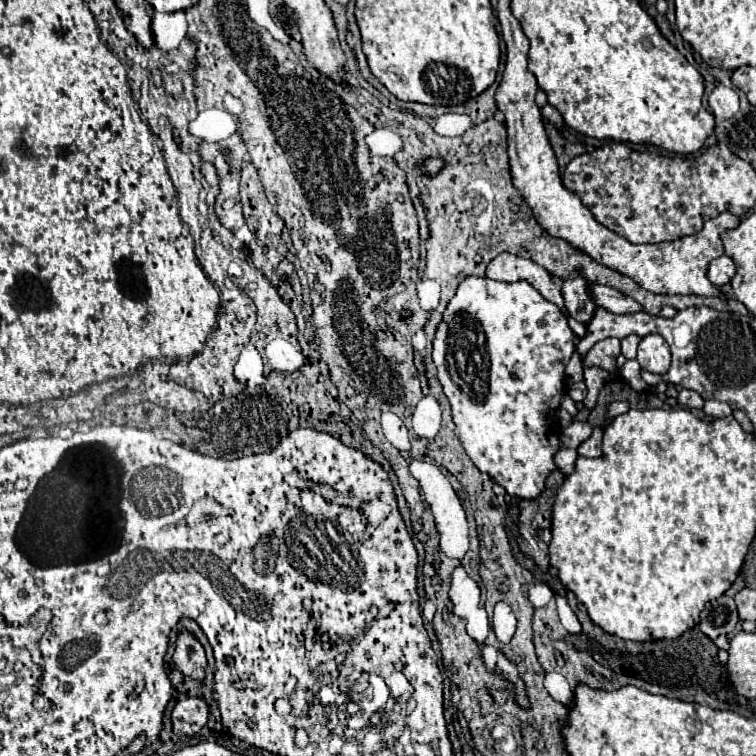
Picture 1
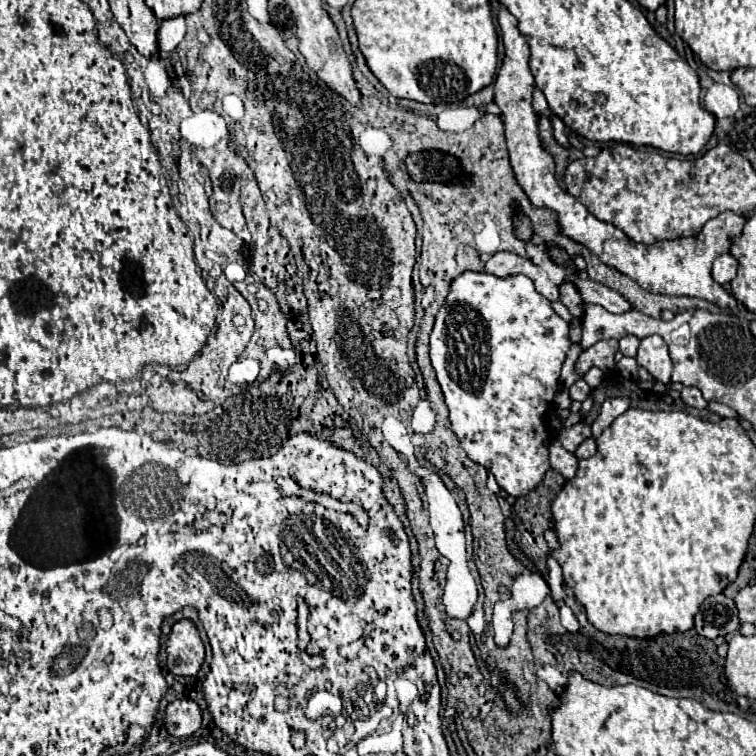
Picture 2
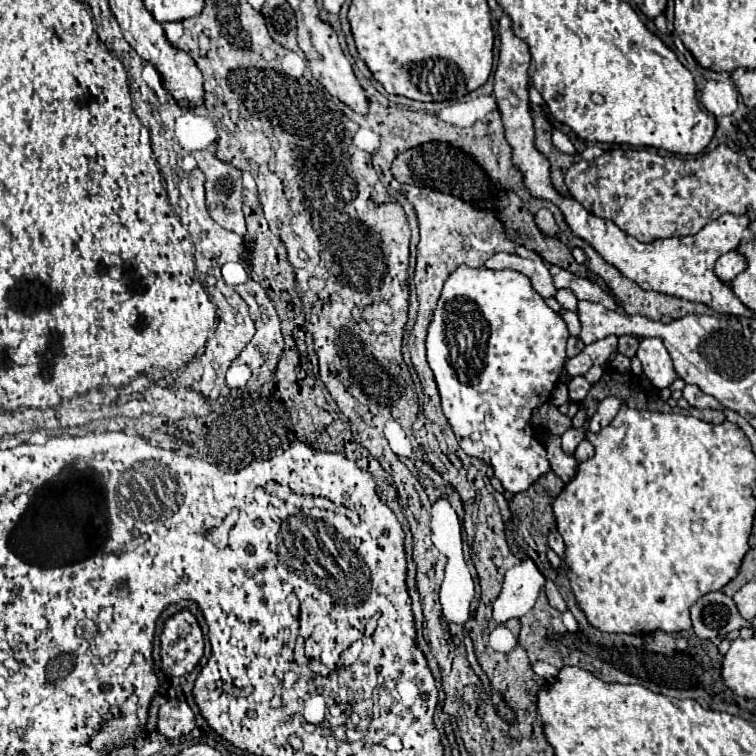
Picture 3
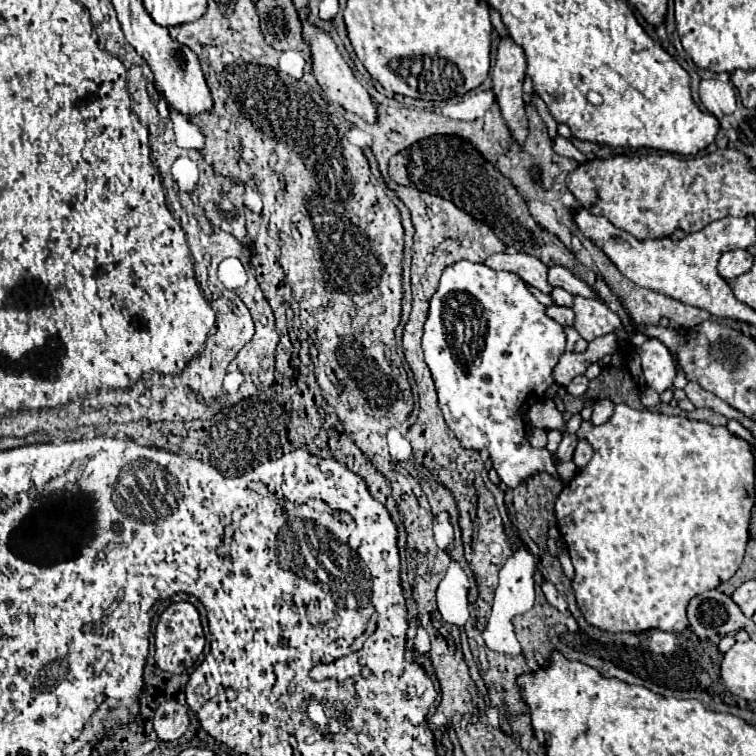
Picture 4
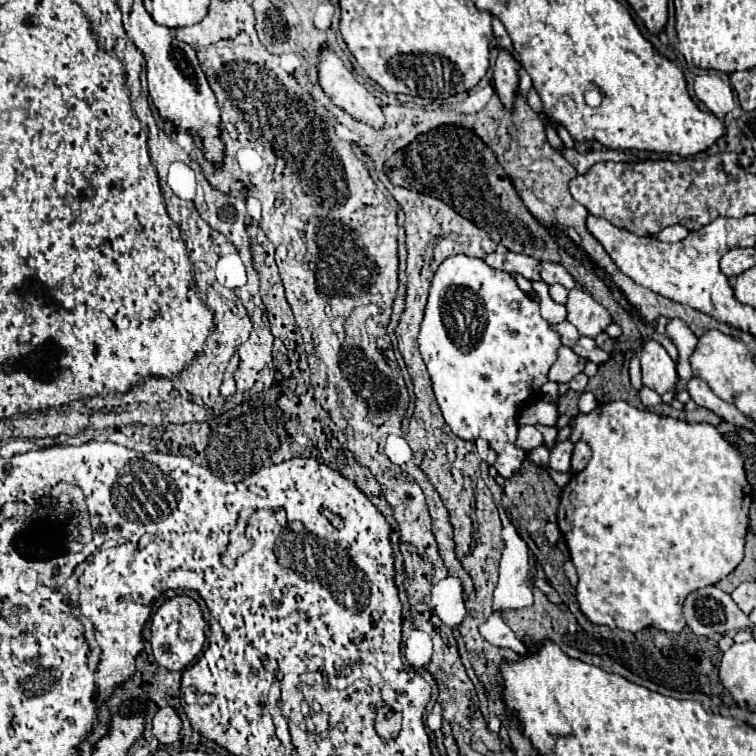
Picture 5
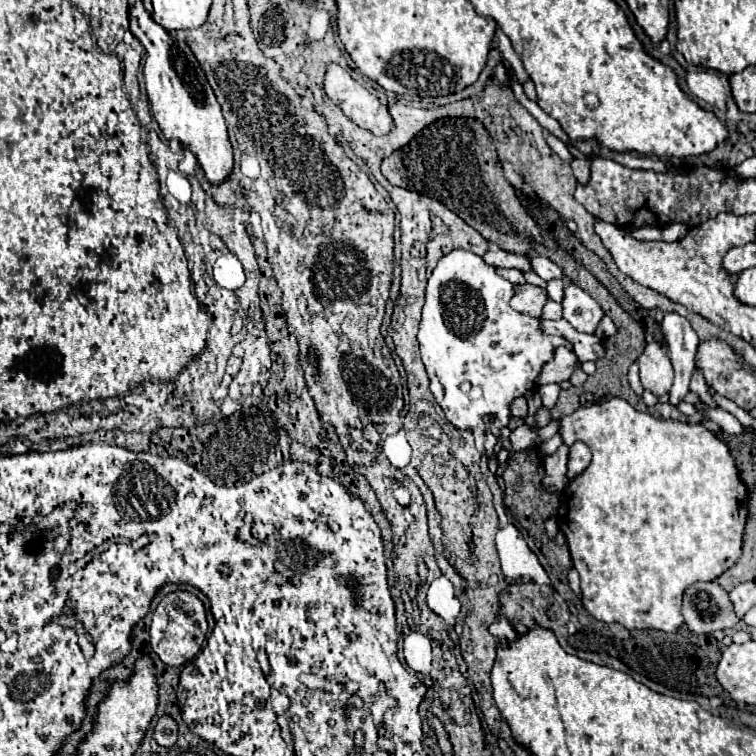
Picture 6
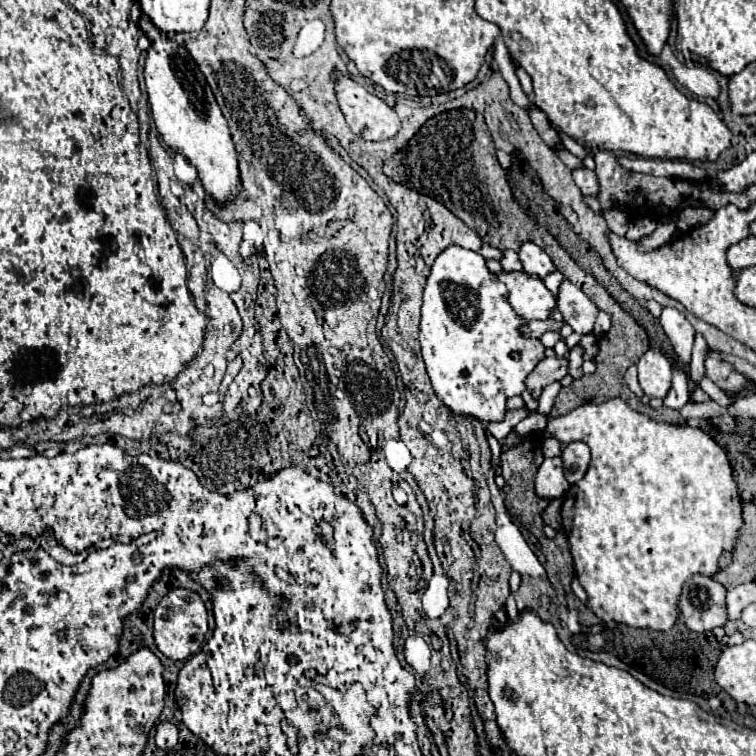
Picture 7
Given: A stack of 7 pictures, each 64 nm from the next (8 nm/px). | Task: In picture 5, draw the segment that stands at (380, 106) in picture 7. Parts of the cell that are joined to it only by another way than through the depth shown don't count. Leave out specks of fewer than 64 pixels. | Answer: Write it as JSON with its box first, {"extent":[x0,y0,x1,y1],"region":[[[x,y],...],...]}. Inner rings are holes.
{"extent":[318,46,384,128],"region":[[[322,46],[318,60],[318,82],[326,96],[356,120],[380,128],[384,124],[384,114],[378,100],[360,86],[336,52],[330,50],[330,46]]]}

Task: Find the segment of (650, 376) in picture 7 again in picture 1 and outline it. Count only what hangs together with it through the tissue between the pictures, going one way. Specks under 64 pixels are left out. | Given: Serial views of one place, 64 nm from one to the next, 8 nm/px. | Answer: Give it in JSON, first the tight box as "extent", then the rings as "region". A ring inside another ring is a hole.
{"extent":[638,334,670,374],"region":[[[660,334],[644,336],[638,344],[638,364],[654,374],[668,372],[670,366],[670,346]]]}

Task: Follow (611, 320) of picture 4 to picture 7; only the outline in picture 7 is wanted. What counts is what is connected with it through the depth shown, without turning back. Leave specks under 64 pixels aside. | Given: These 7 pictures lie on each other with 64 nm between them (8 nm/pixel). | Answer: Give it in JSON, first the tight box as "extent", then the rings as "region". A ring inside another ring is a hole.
{"extent":[558,280,598,334],"region":[[[564,280],[558,294],[558,308],[564,316],[564,322],[572,326],[578,334],[588,334],[594,330],[594,322],[598,316],[596,304],[570,280]]]}

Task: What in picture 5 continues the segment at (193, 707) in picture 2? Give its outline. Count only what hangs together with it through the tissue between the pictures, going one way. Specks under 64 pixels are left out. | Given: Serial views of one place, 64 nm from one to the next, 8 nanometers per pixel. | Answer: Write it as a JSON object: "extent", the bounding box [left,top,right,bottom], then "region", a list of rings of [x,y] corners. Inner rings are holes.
{"extent":[154,706,182,744],"region":[[[164,706],[154,714],[154,736],[158,738],[160,744],[172,744],[178,740],[180,730],[182,730],[182,718],[176,708]]]}

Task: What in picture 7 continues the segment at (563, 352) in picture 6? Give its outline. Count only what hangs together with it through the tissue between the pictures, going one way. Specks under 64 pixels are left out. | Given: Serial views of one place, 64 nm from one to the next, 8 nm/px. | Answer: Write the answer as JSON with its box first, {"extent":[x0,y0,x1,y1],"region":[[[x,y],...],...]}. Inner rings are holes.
{"extent":[526,356,568,398],"region":[[[558,356],[544,358],[544,362],[540,362],[540,366],[536,366],[536,370],[528,376],[526,388],[538,398],[544,386],[562,380],[566,374],[568,374],[568,358],[558,358]]]}

